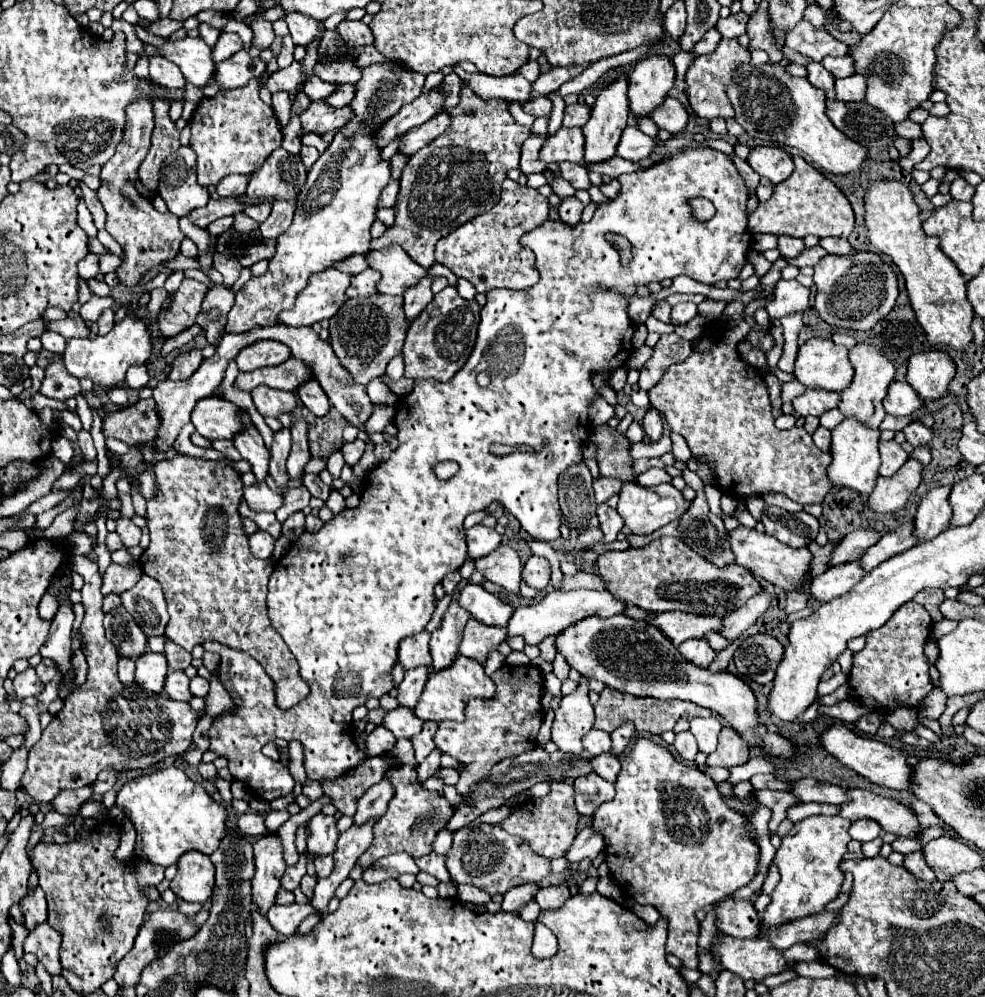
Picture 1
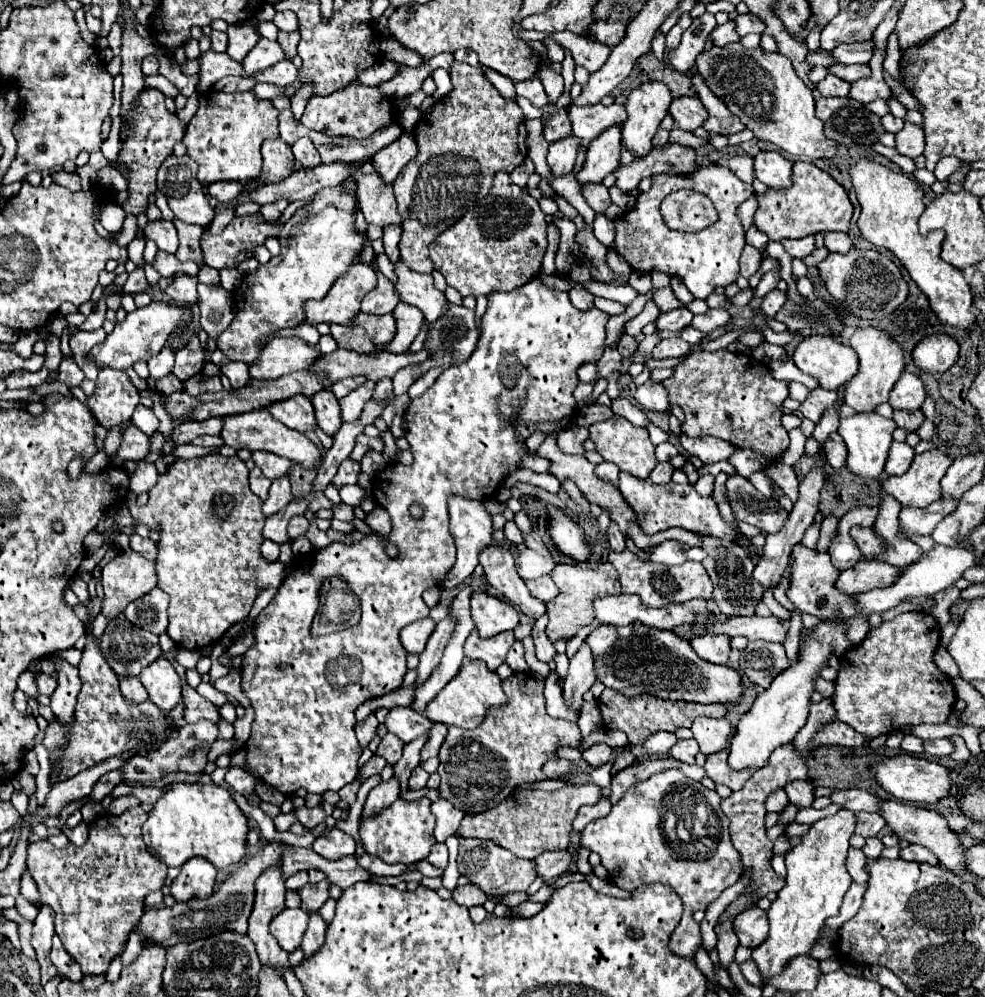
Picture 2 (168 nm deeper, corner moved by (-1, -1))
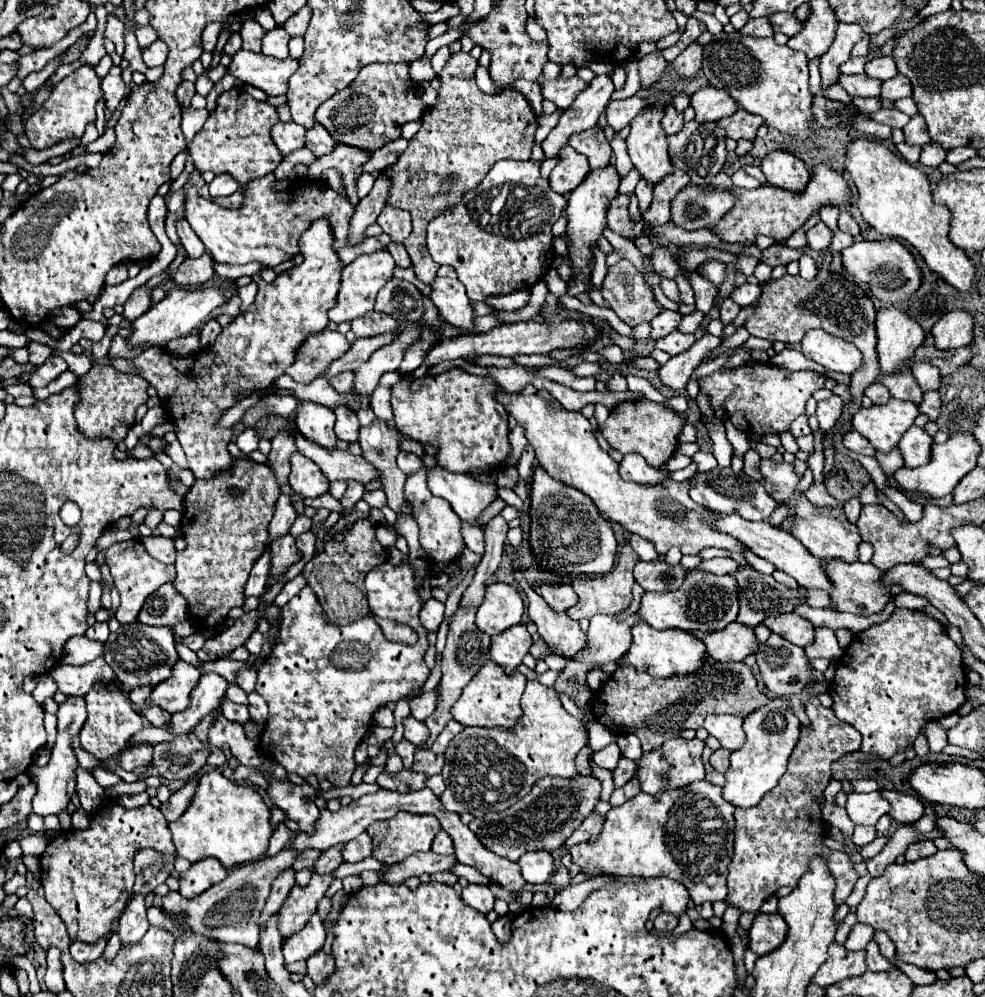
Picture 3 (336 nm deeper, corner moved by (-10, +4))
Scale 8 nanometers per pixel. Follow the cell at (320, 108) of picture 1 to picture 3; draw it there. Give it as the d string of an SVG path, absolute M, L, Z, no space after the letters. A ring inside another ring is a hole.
M370 64L360 70L360 76L342 92L336 92L326 100L318 112L316 120L330 130L336 142L374 152L384 144L396 140L402 134L406 122L418 120L426 110L420 98L420 86L410 78L408 64Z

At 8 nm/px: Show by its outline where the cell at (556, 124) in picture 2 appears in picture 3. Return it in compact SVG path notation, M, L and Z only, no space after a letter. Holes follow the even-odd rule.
M590 128L582 134L576 134L574 138L570 138L570 146L588 158L590 170L606 168L614 158L614 152L600 128Z

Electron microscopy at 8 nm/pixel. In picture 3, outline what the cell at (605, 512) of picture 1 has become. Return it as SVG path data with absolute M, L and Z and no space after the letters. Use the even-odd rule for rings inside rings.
M632 536L632 538L630 538L630 546L638 552L638 556L640 556L642 560L656 560L656 558L658 558L658 552L654 550L654 544L652 544L652 542L646 542L646 540L640 538L640 536Z

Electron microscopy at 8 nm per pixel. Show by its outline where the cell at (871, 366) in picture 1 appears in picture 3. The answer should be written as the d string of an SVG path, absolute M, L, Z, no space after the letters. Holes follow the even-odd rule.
M894 306L880 308L876 316L878 330L878 356L880 356L880 374L898 374L902 372L902 364L914 356L914 350L924 342L924 330L916 318L908 316L904 310Z

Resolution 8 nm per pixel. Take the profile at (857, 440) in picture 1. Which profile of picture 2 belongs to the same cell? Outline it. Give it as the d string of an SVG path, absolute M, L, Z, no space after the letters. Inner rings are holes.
M877 413L873 415L853 415L849 419L841 419L837 433L843 437L845 445L847 445L847 461L845 467L855 473L857 477L865 477L865 479L877 479L877 475L883 473L885 467L885 459L887 459L887 451L889 445L893 441L893 431L897 429L893 419L885 419Z

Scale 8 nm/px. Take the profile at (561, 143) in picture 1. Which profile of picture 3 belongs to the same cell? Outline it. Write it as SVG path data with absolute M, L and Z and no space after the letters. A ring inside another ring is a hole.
M566 146L566 150L562 150L560 154L558 166L550 174L550 186L558 194L566 196L584 182L588 172L590 172L590 166L586 166L586 158L582 158L582 154L578 154L574 148Z

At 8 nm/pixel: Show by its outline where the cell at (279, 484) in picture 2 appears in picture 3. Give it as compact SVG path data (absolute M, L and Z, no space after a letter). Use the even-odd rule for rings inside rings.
M282 494L278 498L278 504L276 504L274 518L272 518L270 526L268 526L268 530L270 530L268 532L268 544L272 544L274 540L278 540L280 536L288 534L288 530L290 530L290 526L292 526L294 520L296 520L296 512L294 512L294 508L290 504L290 498L286 494Z

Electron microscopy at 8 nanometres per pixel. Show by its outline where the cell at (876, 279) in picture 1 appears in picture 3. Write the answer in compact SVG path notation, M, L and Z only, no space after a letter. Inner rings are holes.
M882 240L882 242L854 242L846 250L842 250L842 262L846 272L856 280L870 284L870 290L876 298L888 304L898 304L908 300L922 282L922 272L916 264L912 252L898 240Z

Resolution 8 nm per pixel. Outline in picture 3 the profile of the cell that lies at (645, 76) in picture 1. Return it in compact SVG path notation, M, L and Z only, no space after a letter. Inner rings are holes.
M658 106L648 110L646 114L640 114L632 122L632 130L626 138L630 160L650 186L656 186L674 172L674 166L668 156L668 140L660 126L662 114L664 108Z

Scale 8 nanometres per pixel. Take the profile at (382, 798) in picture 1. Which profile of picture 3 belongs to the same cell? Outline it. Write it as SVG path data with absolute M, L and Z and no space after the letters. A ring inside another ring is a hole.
M460 606L456 608L456 612L452 614L450 622L448 622L448 642L446 642L446 648L442 652L442 680L438 684L438 702L436 702L436 710L426 718L426 726L430 728L430 738L426 742L424 748L430 748L432 746L432 740L444 730L444 726L452 720L452 714L450 714L450 708L452 704L458 700L462 688L472 680L472 676L484 666L484 662L490 658L488 652L490 652L490 636L488 634L482 634L482 630L478 630L476 622L474 622L474 614L476 614L476 608L462 608Z

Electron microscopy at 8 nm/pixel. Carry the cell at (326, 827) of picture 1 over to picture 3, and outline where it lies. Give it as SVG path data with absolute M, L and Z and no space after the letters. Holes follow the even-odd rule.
M362 832L358 838L350 840L342 852L344 862L360 862L372 854L372 838Z

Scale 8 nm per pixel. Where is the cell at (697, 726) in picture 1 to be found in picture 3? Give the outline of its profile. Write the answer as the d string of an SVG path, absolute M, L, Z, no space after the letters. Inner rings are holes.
M712 714L704 720L704 728L710 736L718 738L722 748L726 750L738 750L744 742L744 730L742 730L742 718L738 716L726 716L726 714Z

